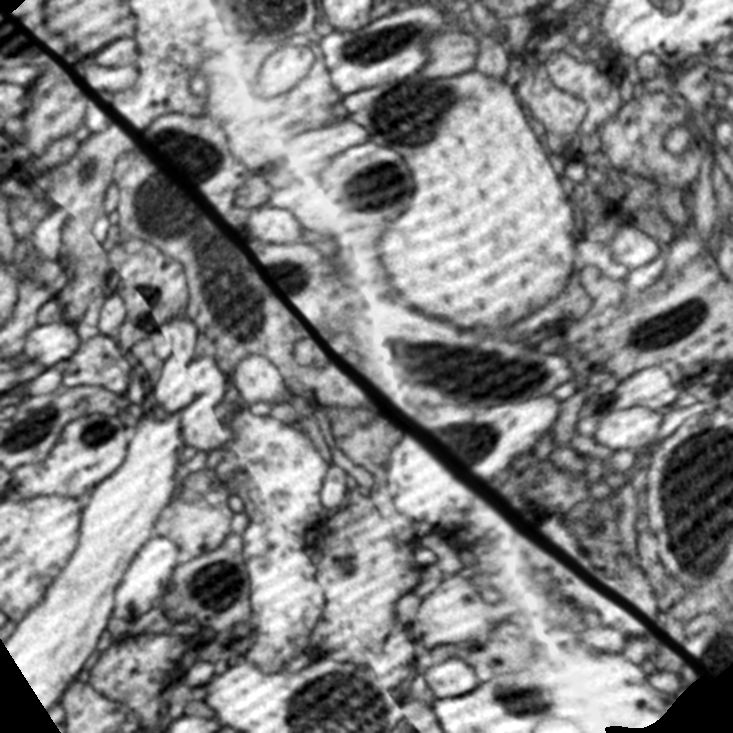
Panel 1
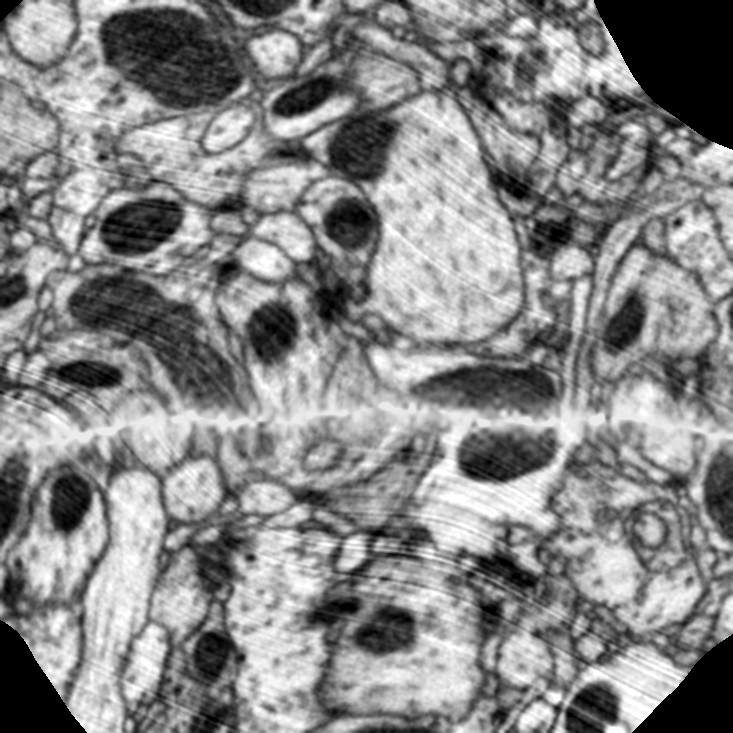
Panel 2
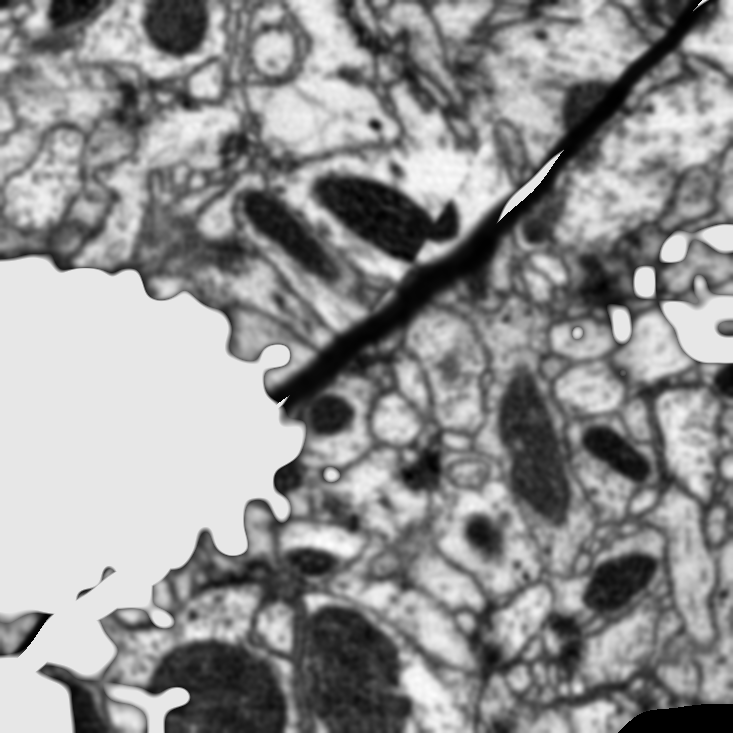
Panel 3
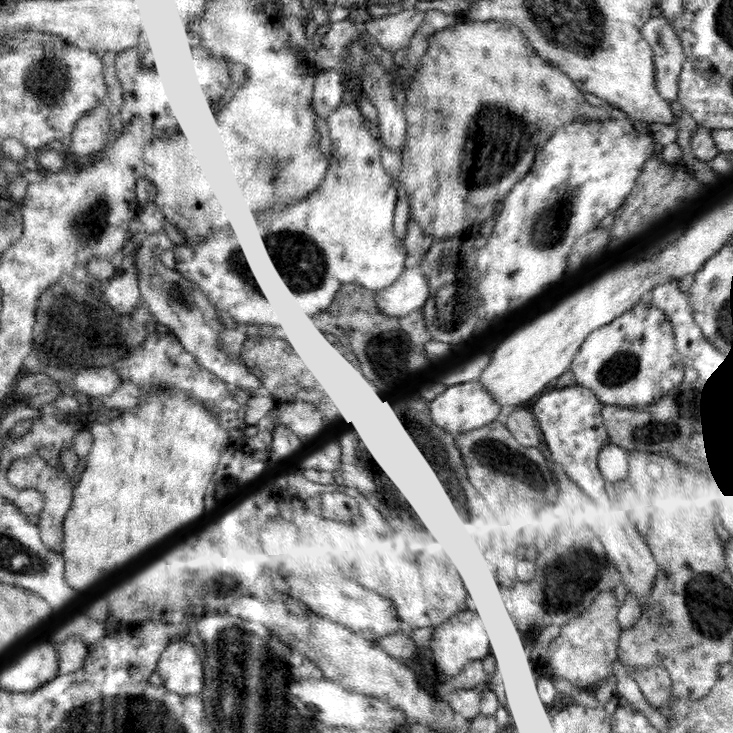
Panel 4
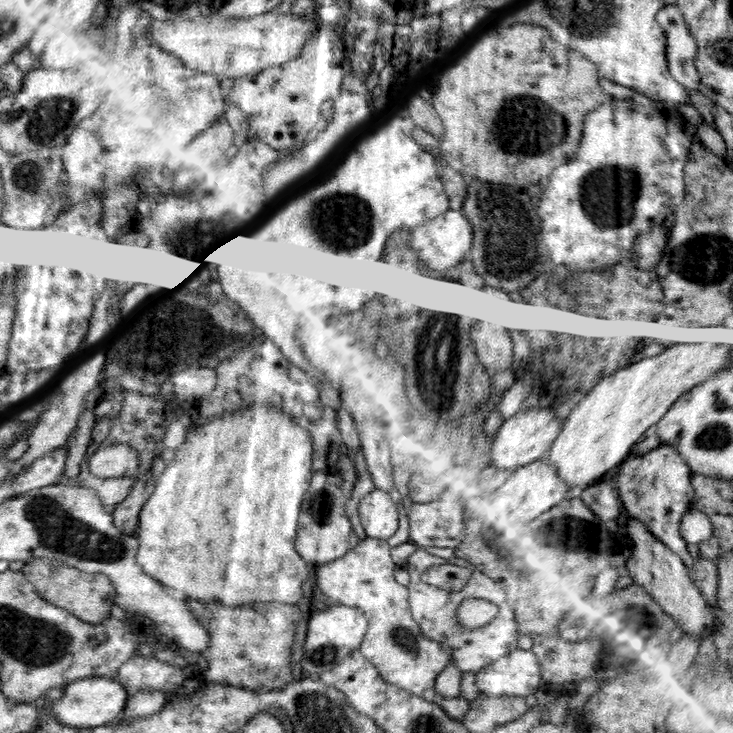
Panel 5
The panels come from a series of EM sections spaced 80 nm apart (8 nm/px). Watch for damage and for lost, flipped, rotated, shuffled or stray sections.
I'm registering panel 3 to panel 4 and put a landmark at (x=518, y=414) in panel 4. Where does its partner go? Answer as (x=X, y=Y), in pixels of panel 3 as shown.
(x=635, y=406)

